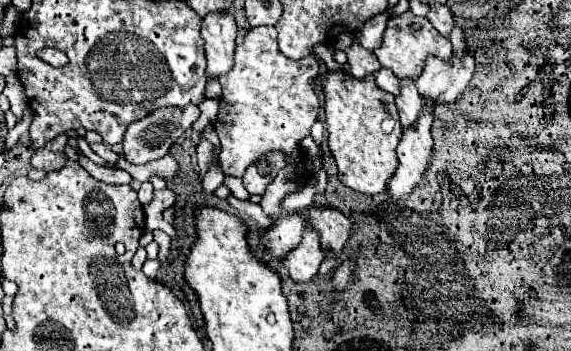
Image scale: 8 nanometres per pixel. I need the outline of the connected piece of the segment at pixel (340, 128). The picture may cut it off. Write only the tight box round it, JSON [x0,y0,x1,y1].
[318,71,402,195]

